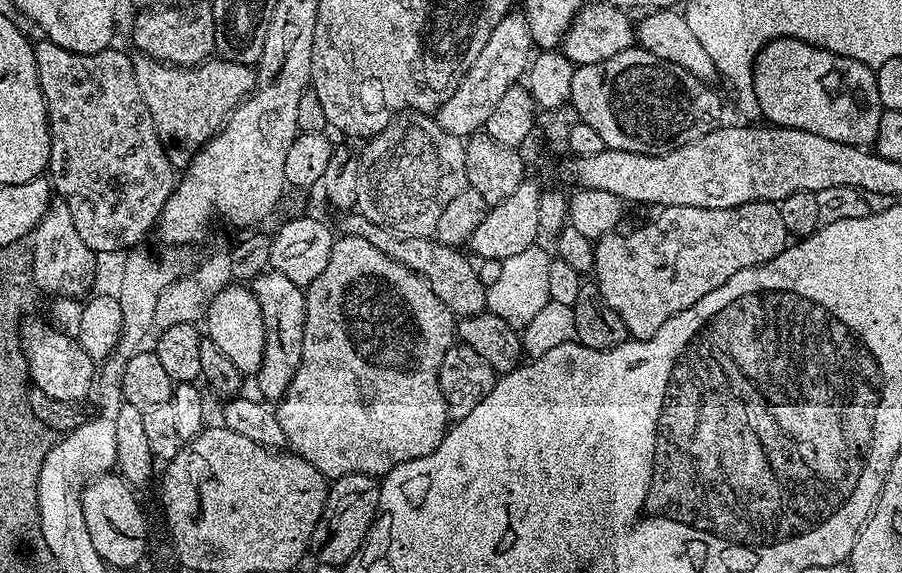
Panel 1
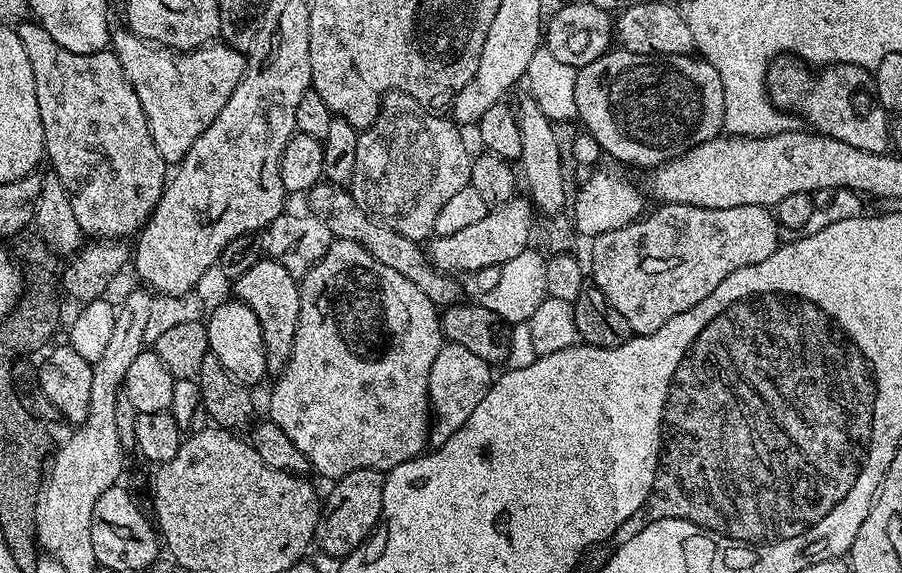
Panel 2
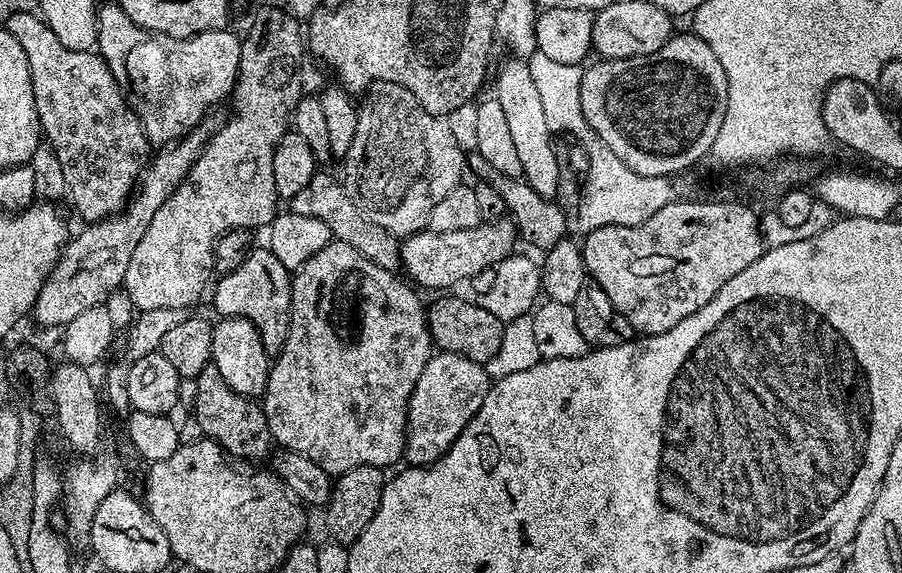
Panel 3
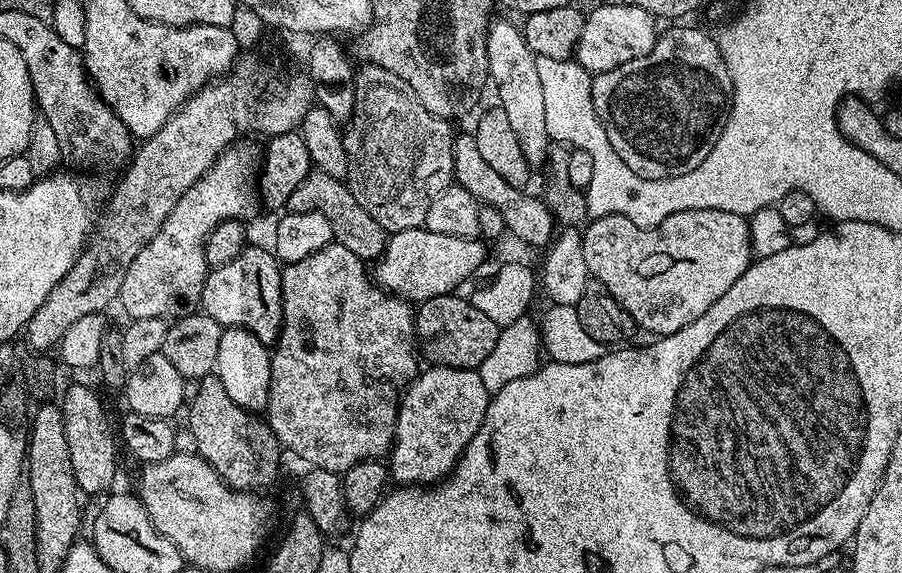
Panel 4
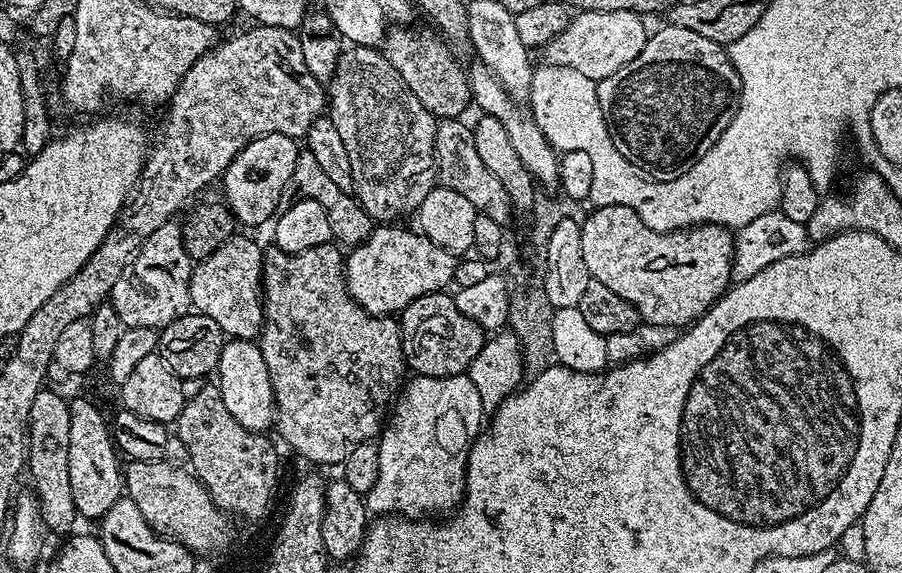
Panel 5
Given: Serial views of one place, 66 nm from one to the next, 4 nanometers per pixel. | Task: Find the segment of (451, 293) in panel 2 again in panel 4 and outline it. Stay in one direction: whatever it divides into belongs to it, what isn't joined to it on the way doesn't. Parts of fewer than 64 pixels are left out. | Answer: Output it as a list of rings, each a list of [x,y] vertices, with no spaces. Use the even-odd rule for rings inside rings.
[[[315,170],[309,172],[302,186],[298,186],[294,194],[290,194],[286,208],[288,212],[314,211],[323,214],[326,222],[330,222],[333,241],[346,246],[346,250],[358,254],[358,258],[362,261],[375,262],[384,252],[386,243],[384,228],[378,226],[378,222],[374,222],[374,218],[370,218],[370,214],[366,214],[362,206],[358,206],[356,195],[348,189],[347,183],[338,178],[330,178],[330,174]]]

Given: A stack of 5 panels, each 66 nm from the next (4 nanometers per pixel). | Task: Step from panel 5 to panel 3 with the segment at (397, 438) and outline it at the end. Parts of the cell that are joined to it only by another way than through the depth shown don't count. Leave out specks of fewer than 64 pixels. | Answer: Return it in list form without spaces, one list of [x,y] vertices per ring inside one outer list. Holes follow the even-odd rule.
[[[437,351],[433,354],[426,362],[426,370],[422,370],[422,374],[418,374],[418,382],[414,386],[412,397],[408,403],[408,437],[404,440],[403,459],[409,465],[423,466],[433,464],[435,460],[440,460],[445,456],[450,450],[450,446],[454,446],[458,434],[462,434],[462,430],[466,430],[470,418],[474,418],[474,414],[478,414],[489,387],[490,377],[485,365],[453,352]]]

